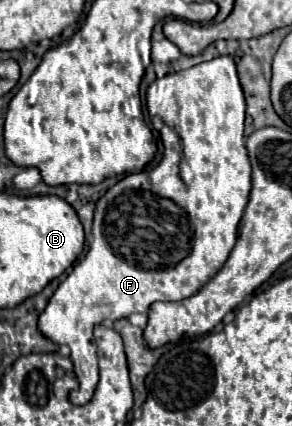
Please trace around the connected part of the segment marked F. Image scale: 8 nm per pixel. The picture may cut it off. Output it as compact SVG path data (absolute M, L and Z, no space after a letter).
M218 56L210 62L202 62L198 66L192 66L188 70L180 70L174 74L166 74L164 78L158 78L150 84L148 92L146 92L146 106L148 106L148 114L152 120L152 126L160 132L162 144L164 144L164 158L160 160L160 164L148 172L140 172L140 174L130 174L126 178L122 178L116 186L112 186L96 204L94 210L94 228L92 228L92 244L86 252L86 256L82 260L76 262L76 266L72 268L72 272L66 276L66 280L60 282L58 290L52 294L52 298L48 300L48 306L44 308L44 312L40 314L40 322L38 328L40 332L50 338L52 342L58 344L68 344L72 350L72 362L74 362L74 372L76 378L80 382L80 388L76 392L70 392L70 402L72 404L86 404L98 384L98 356L97 348L92 342L92 328L94 324L100 324L104 320L118 320L118 318L126 318L134 312L148 312L150 304L156 300L184 300L190 298L192 294L196 294L226 262L230 250L234 248L236 236L238 236L238 224L240 218L244 214L244 208L248 204L248 194L250 194L250 160L248 160L248 152L244 146L244 110L246 110L246 102L244 102L244 94L238 82L238 74L236 74L236 66L234 60L230 56Z

